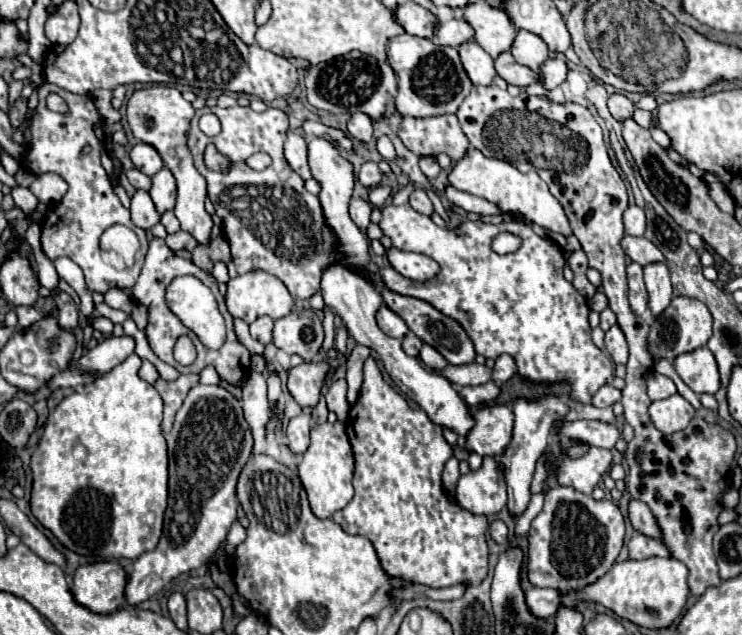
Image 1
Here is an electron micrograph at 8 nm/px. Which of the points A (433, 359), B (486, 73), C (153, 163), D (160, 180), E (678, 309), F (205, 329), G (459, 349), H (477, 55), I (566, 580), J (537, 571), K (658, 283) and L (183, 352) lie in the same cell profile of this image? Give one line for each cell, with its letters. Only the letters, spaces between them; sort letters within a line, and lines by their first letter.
A
B H
C
D
E
F
G
I J
K
L

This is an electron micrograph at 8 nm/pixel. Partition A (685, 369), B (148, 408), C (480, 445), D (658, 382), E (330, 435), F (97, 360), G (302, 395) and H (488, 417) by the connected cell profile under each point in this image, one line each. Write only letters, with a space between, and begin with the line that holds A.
A
B
C H
D
E
F
G

